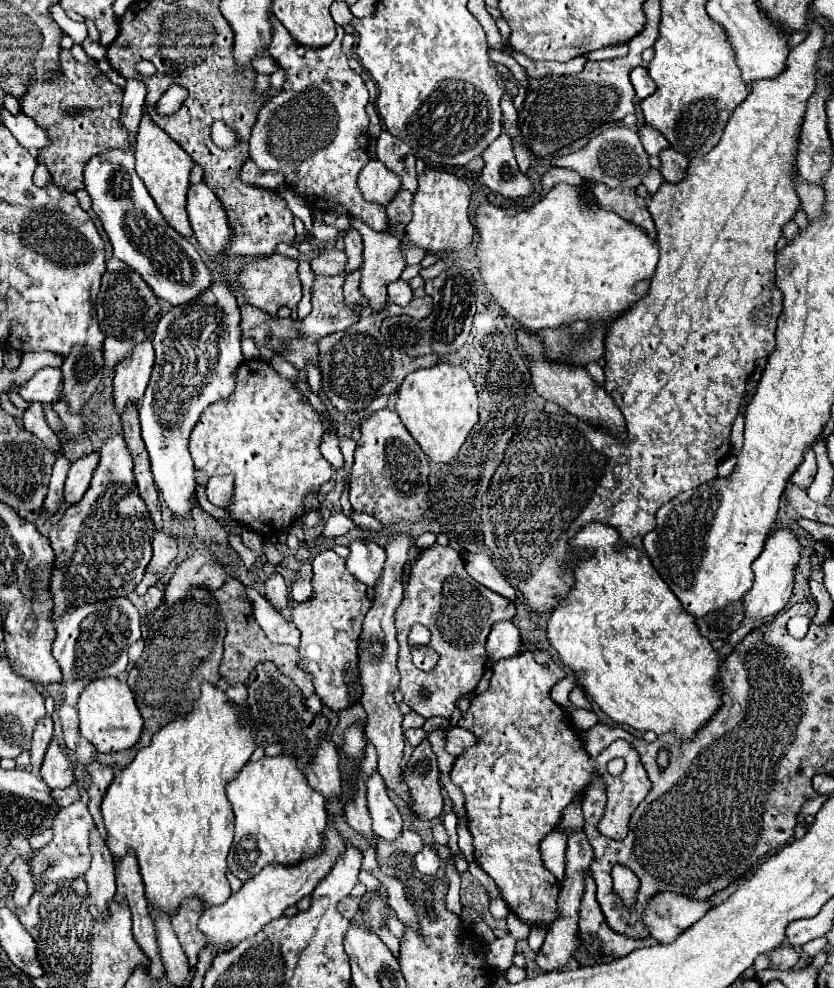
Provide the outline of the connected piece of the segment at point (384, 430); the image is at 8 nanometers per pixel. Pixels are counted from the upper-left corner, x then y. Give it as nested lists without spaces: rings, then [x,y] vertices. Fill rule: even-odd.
[[[390,408],[372,412],[360,426],[360,440],[350,474],[350,504],[356,512],[372,514],[384,526],[416,522],[424,516],[428,496],[428,456]]]

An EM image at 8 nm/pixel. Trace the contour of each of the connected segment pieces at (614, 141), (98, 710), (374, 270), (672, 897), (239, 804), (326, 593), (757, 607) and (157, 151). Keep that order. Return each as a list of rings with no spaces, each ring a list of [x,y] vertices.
[[[624,126],[610,127],[602,131],[593,137],[582,150],[572,152],[572,154],[562,156],[562,158],[554,158],[552,166],[576,170],[582,178],[594,180],[594,182],[602,182],[608,188],[618,188],[618,186],[636,188],[636,186],[642,184],[642,176],[650,168],[648,154],[644,152],[644,146],[640,142],[638,132]]]
[[[98,678],[90,682],[78,700],[80,716],[80,734],[98,750],[98,752],[120,752],[134,746],[142,732],[142,716],[134,702],[134,694],[128,684],[118,678]]]
[[[352,218],[350,220],[352,228],[356,228],[362,234],[364,240],[364,262],[362,262],[362,294],[368,298],[370,306],[378,312],[384,308],[388,294],[386,294],[386,286],[394,280],[400,278],[402,270],[406,268],[406,260],[402,256],[402,240],[390,232],[376,232],[372,230],[366,222]]]
[[[660,892],[648,900],[642,922],[652,938],[660,944],[670,944],[710,908],[710,900],[690,900],[690,896]]]
[[[278,754],[262,756],[258,762],[246,762],[240,774],[230,784],[226,784],[226,794],[236,814],[234,842],[228,854],[228,870],[242,882],[256,876],[268,864],[298,864],[300,860],[306,860],[312,854],[320,852],[322,832],[328,822],[326,800],[320,796],[320,792],[314,792],[314,788],[310,788],[306,776],[296,766],[294,756]]]
[[[326,550],[312,560],[314,576],[312,576],[312,588],[314,594],[310,600],[300,602],[292,606],[292,622],[302,634],[300,642],[300,658],[304,668],[314,678],[314,690],[322,698],[326,706],[332,710],[344,710],[350,706],[348,688],[344,684],[344,668],[346,664],[354,666],[354,660],[358,658],[358,636],[362,634],[362,620],[372,606],[366,584],[356,580],[344,566],[344,558],[340,558],[336,552]]]
[[[776,528],[770,532],[770,538],[766,538],[762,554],[754,560],[752,570],[754,570],[754,584],[750,592],[746,592],[744,602],[746,602],[746,618],[754,616],[760,622],[766,622],[774,618],[790,600],[792,596],[792,586],[794,586],[794,574],[796,566],[800,560],[802,544],[796,538],[796,534],[790,528]]]
[[[146,112],[142,114],[134,148],[136,148],[136,152],[134,152],[136,154],[136,172],[142,178],[142,182],[146,184],[158,210],[164,214],[166,222],[176,232],[190,238],[192,228],[190,228],[188,214],[186,214],[186,192],[190,188],[188,178],[190,178],[190,170],[194,166],[194,160],[166,132],[162,132],[162,128],[158,128],[150,120],[150,116],[146,116]]]

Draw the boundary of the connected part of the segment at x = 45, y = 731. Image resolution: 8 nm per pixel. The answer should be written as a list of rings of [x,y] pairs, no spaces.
[[[42,718],[40,724],[34,728],[32,746],[30,746],[30,766],[34,770],[40,768],[42,760],[44,760],[44,752],[46,752],[50,740],[52,740],[52,720]]]

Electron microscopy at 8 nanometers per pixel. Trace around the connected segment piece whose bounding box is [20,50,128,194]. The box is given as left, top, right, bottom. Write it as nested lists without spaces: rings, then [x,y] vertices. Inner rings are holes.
[[[62,50],[60,52],[60,73],[52,80],[40,80],[34,78],[28,88],[26,94],[22,94],[20,98],[20,112],[30,116],[38,126],[42,126],[48,136],[50,136],[50,144],[42,150],[38,150],[38,162],[46,164],[48,172],[52,174],[52,180],[56,182],[58,188],[66,190],[66,192],[76,192],[84,188],[84,166],[92,156],[104,154],[108,150],[126,150],[128,148],[128,136],[126,136],[126,128],[122,128],[118,116],[120,116],[120,104],[122,104],[122,88],[116,86],[100,68],[98,62],[92,58],[88,64],[78,62],[70,50]]]

